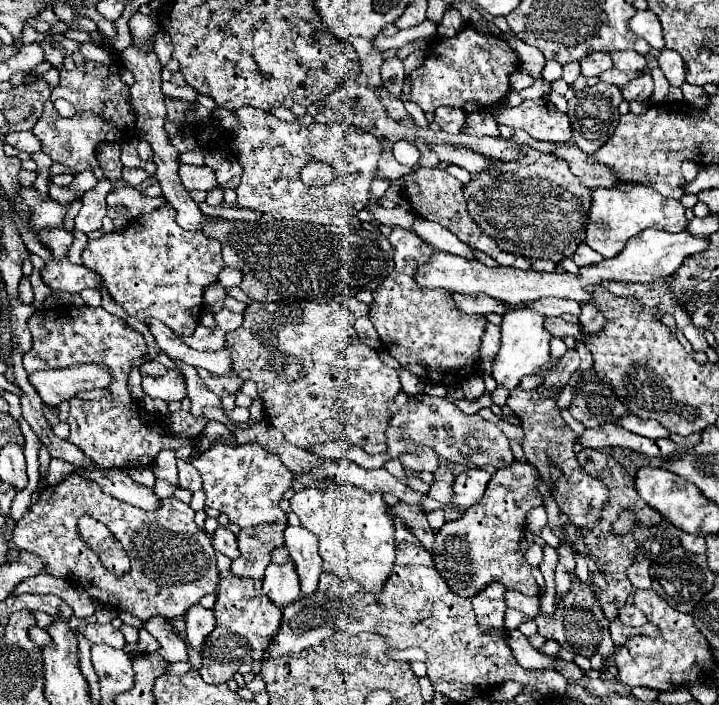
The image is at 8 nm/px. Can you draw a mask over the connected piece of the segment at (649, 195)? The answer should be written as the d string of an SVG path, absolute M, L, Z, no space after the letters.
M616 182L612 188L594 188L590 222L586 228L586 244L600 252L604 258L614 258L622 252L626 240L636 236L644 228L658 228L664 232L682 232L686 226L684 206L680 200L664 198L662 194L650 190L646 184L638 182Z

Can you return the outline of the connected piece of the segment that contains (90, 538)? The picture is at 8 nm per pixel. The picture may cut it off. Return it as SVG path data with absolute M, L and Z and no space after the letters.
M84 518L80 522L80 528L82 528L82 538L86 538L86 542L90 542L90 548L98 556L102 556L102 564L108 570L114 570L118 576L122 576L122 574L126 574L126 570L130 570L128 554L124 552L122 544L114 538L112 532L108 532L94 518Z

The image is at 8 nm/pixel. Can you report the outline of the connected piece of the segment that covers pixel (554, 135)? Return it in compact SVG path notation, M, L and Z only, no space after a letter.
M522 100L516 108L500 108L496 116L498 124L526 130L536 140L546 142L568 142L570 122L564 112L560 112L550 100Z

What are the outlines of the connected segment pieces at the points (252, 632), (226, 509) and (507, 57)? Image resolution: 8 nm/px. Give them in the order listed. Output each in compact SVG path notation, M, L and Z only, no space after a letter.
M220 552L216 553L216 558L220 570L220 584L216 592L218 600L214 606L216 628L206 636L202 644L202 668L198 670L208 684L222 684L232 680L246 658L252 658L252 664L260 662L268 646L274 642L282 622L282 610L274 606L274 602L262 592L262 580L238 578L230 570L230 558Z
M212 444L210 450L200 454L198 458L190 460L192 466L200 472L206 492L206 506L220 510L230 518L230 522L238 524L240 528L250 528L256 524L270 524L280 522L286 524L286 514L278 508L282 494L292 486L294 474L286 470L280 458L272 452L266 452L260 444L240 444L240 446L226 446L226 444Z
M464 28L464 32L448 40L442 38L432 46L424 64L410 74L410 100L424 112L434 112L438 106L464 106L468 100L482 106L502 102L508 92L508 76L519 66L516 52L508 52L508 48L510 46L504 38L484 36L478 30L474 32L474 28Z

